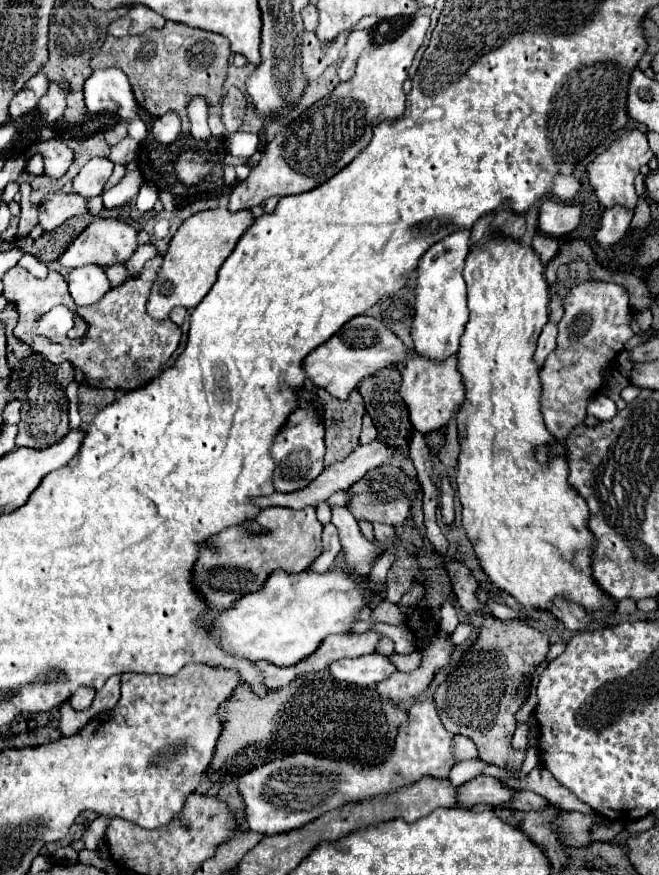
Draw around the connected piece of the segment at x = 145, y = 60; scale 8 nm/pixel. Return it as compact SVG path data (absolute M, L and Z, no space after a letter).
M166 22L164 28L160 30L148 30L140 36L124 36L124 38L114 38L108 36L102 50L92 58L92 68L120 68L134 90L136 102L148 110L152 116L164 116L166 112L176 112L182 120L182 136L190 136L190 120L188 120L188 102L194 96L202 96L208 106L216 106L222 100L222 88L228 76L228 62L230 62L230 42L214 32L206 30L196 30L186 24L176 24L176 22Z

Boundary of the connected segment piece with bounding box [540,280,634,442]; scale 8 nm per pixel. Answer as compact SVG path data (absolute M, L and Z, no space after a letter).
M584 282L564 296L564 316L558 324L558 346L542 366L542 414L546 428L558 442L564 442L576 424L584 422L588 400L602 388L604 372L612 366L626 340L634 336L630 328L632 312L628 292L614 282Z

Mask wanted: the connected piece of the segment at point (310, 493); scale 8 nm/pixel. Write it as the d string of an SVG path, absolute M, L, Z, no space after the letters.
M374 440L372 444L358 446L346 460L336 462L336 464L332 464L330 468L326 468L326 470L324 470L312 484L308 484L306 488L296 490L296 492L290 492L290 494L274 492L274 494L270 494L270 496L256 498L254 502L256 502L260 508L268 508L268 506L286 506L286 508L300 510L300 508L306 508L306 506L316 506L320 500L330 498L336 490L348 490L348 488L350 488L352 484L356 484L356 480L360 480L368 470L378 468L378 466L382 466L382 464L386 464L386 462L392 462L392 460L394 460L394 454L396 454L394 448L388 448L388 446L382 444L380 440Z

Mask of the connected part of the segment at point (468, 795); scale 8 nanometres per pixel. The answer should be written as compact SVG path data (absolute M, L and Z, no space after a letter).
M476 776L458 788L458 806L472 808L476 804L490 804L500 806L508 802L512 790L508 790L498 778L490 776Z

